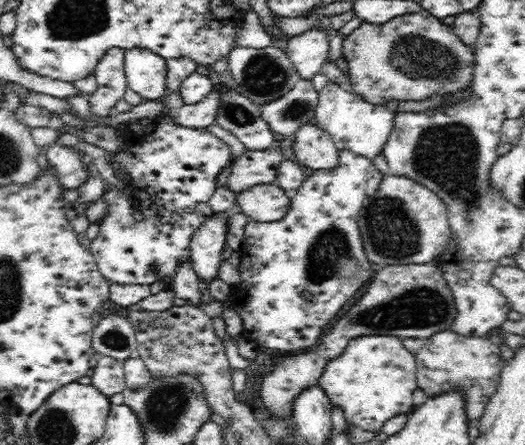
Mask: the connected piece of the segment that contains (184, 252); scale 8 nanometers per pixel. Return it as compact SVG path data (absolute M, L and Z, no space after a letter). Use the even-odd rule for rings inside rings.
M156 116L150 119L150 124L140 130L131 132L129 127L118 129L127 141L126 150L109 154L108 163L117 163L119 174L125 171L130 180L125 189L110 190L102 198L107 202L106 214L98 222L100 233L88 241L87 247L96 261L99 271L108 282L121 285L151 285L162 282L169 286L177 271L180 261L191 262L189 244L192 235L204 222L214 215L209 205L212 193L218 188L217 176L227 168L232 158L230 145L212 135L206 128L195 130L177 126L171 116ZM142 208L142 220L138 222L133 217L134 211Z

